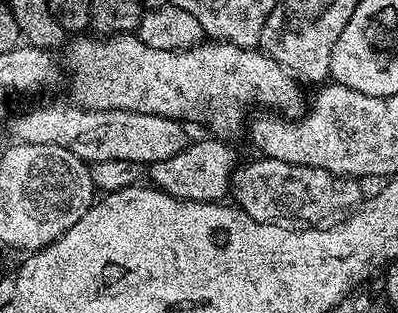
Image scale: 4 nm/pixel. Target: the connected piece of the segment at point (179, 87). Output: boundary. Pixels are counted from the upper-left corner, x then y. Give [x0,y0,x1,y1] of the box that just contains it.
[65,33,305,139]

